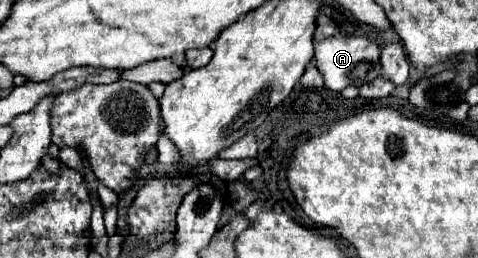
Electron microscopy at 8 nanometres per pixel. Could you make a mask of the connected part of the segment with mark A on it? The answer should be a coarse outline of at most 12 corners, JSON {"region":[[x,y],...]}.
{"region":[[335,35],[315,43],[325,87],[379,77],[381,47]]}

